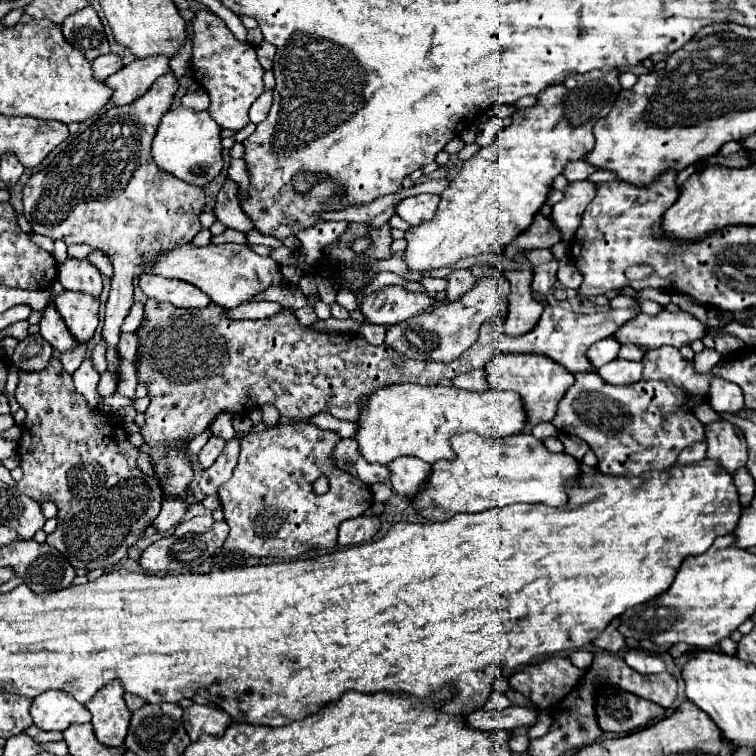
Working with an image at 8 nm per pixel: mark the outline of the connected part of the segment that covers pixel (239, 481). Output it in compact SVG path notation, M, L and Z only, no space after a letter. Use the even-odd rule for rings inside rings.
M291 422L277 424L265 432L247 434L241 440L239 462L233 470L233 476L219 488L219 500L223 504L225 522L231 532L225 540L227 550L247 552L255 558L275 556L281 560L293 560L309 550L327 550L337 544L337 528L343 520L357 518L365 514L373 504L373 494L367 484L357 476L339 470L333 460L333 450L339 442L339 436L329 430L319 430L309 422ZM325 474L329 478L329 492L319 496L313 492L313 482Z

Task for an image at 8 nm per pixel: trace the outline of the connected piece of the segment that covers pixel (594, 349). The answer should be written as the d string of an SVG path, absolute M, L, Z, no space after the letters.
M605 338L605 340L595 342L595 344L587 350L587 358L589 358L591 366L593 366L595 370L599 370L603 364L615 360L615 358L617 358L617 352L619 352L619 344L615 344L615 340L611 340L611 338Z

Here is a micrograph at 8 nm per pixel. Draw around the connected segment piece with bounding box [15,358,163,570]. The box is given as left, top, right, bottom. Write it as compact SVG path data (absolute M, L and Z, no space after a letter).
M53 358L43 372L21 372L15 398L27 412L23 436L19 440L23 478L17 482L17 490L35 502L51 500L57 504L57 528L47 536L47 544L57 548L73 568L109 570L127 556L127 550L141 538L147 526L151 526L161 512L163 490L155 480L149 454L143 454L127 442L121 422L113 422L113 418L93 418L93 412L87 404L83 404L81 395L75 392L72 376L63 369L57 358Z

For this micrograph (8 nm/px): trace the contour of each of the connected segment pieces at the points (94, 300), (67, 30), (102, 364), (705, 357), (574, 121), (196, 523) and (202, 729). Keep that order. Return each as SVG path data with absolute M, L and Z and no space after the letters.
M63 290L53 294L53 304L61 318L65 320L67 328L79 342L87 342L93 338L93 332L99 324L99 298L85 294Z
M87 6L67 16L65 22L61 24L61 30L65 40L69 40L73 48L83 52L87 60L95 60L97 56L109 52L109 42L103 24L93 6Z
M101 337L100 341L96 344L95 348L93 349L91 356L94 363L94 367L99 372L99 374L102 374L107 369L105 352L106 346L103 341L103 338Z
M705 348L705 350L701 350L699 354L695 354L693 364L695 364L695 368L697 368L699 372L707 372L707 370L711 370L719 360L721 360L721 354L719 354L715 348Z
M591 70L579 80L571 76L569 84L557 84L547 88L547 92L539 94L539 102L533 108L525 108L513 114L513 122L507 128L501 128L495 142L481 148L473 158L469 158L461 172L453 178L449 188L441 194L441 202L433 220L423 222L419 226L411 226L405 232L407 250L403 260L411 272L419 272L429 276L431 268L455 266L461 258L483 256L483 254L499 254L509 240L519 236L531 222L533 216L547 200L547 192L551 190L551 182L557 174L563 172L563 166L569 160L581 160L593 148L593 126L599 118L607 116L615 96L621 92L619 86L619 70Z
M203 514L203 516L195 516L187 522L181 522L179 526L175 526L175 534L181 536L181 534L187 534L187 532L207 532L213 528L213 516L211 514Z
M193 704L185 708L183 712L183 728L189 734L191 742L195 742L201 734L211 734L211 736L223 736L225 728L229 726L231 718L225 716L223 710L213 708L213 706L199 706Z

